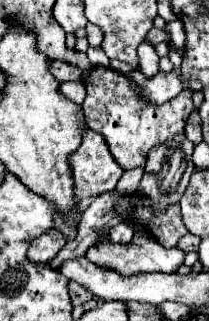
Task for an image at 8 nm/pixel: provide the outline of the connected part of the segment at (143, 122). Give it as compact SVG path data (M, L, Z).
M93 66L83 84L87 90L87 96L83 100L87 124L91 130L101 132L109 146L109 152L123 170L143 166L143 162L147 160L147 150L151 150L151 146L157 146L159 142L165 142L165 138L171 138L171 134L185 130L187 118L193 112L193 92L189 88L185 88L183 94L165 104L143 102L139 86L135 86L133 80L113 68Z

